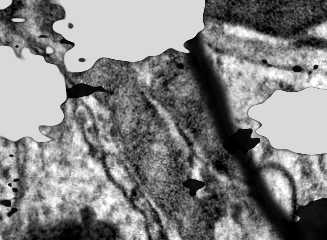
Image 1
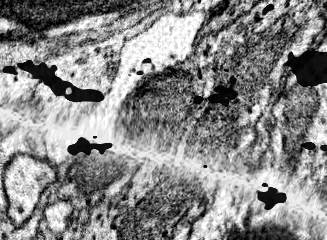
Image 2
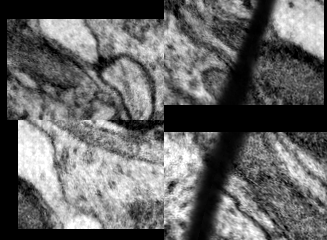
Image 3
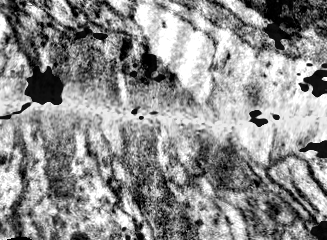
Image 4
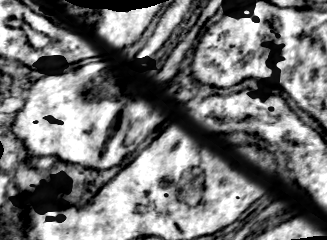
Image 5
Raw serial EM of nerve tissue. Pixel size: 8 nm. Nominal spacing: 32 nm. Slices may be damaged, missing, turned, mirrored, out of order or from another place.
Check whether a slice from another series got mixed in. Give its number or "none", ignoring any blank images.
5

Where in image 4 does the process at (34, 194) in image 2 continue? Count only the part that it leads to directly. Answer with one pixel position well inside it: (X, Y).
(295, 175)

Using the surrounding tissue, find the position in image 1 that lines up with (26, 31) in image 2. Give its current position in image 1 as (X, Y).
(297, 37)

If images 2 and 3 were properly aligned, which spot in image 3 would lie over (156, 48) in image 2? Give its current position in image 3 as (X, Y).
(309, 25)

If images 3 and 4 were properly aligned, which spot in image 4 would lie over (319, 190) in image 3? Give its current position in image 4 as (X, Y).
(181, 175)

